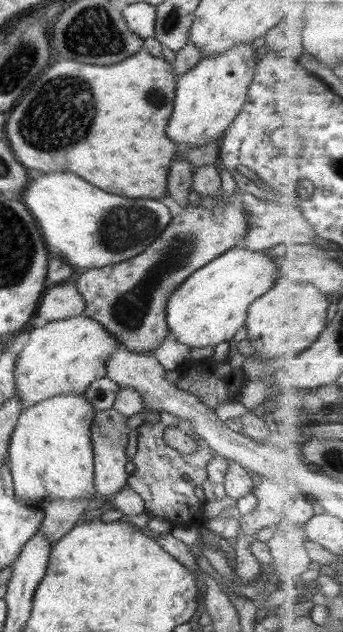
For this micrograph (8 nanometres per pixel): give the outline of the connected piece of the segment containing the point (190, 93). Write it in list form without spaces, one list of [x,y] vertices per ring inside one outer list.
[[[240,43],[216,57],[204,57],[196,67],[177,78],[174,110],[166,126],[168,138],[172,138],[176,144],[187,144],[190,148],[206,146],[210,139],[223,136],[242,111],[260,59],[252,45],[254,43]]]

